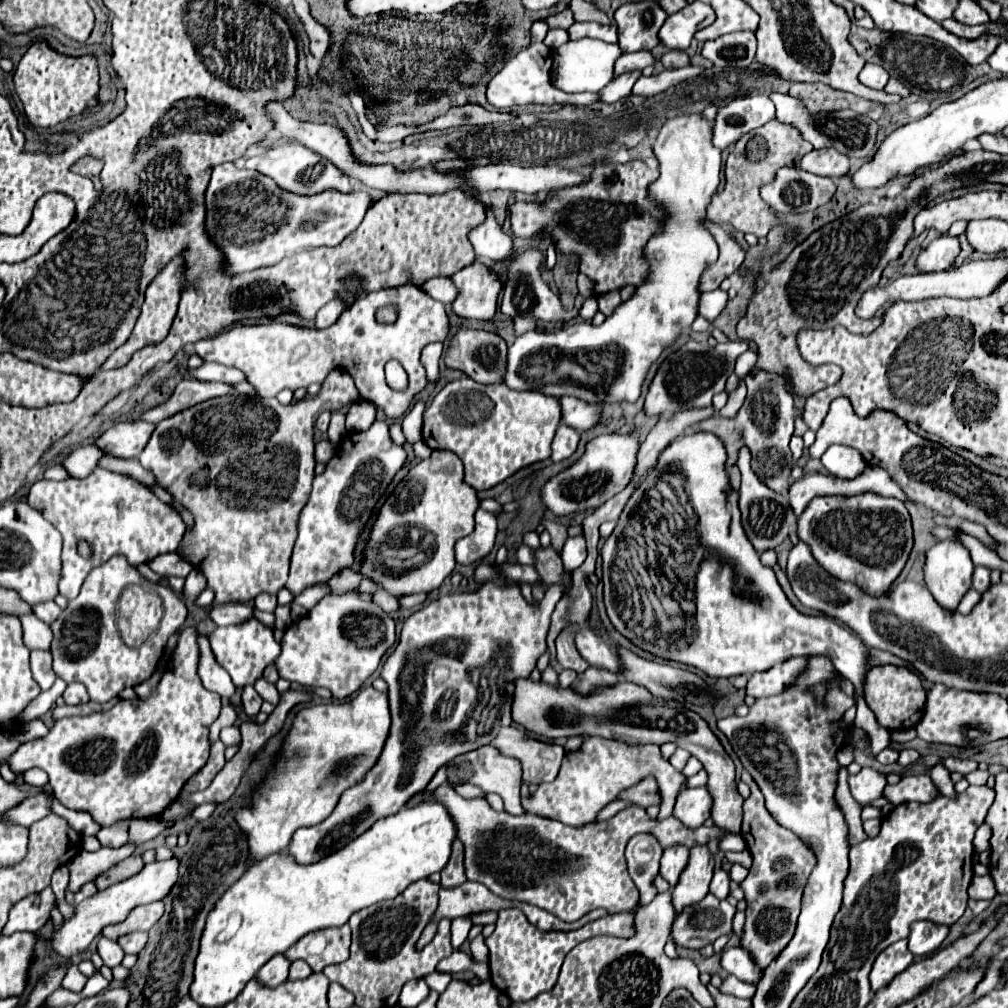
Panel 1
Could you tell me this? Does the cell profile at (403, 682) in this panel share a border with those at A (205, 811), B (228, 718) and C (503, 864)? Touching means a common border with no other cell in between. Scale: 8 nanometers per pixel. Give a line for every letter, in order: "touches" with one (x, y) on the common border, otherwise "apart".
A: apart
B: apart
C: touches (415, 794)

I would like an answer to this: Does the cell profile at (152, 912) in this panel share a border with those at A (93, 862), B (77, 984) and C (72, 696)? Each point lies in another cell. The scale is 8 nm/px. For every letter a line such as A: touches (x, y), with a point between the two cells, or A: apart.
A: apart
B: apart
C: apart

